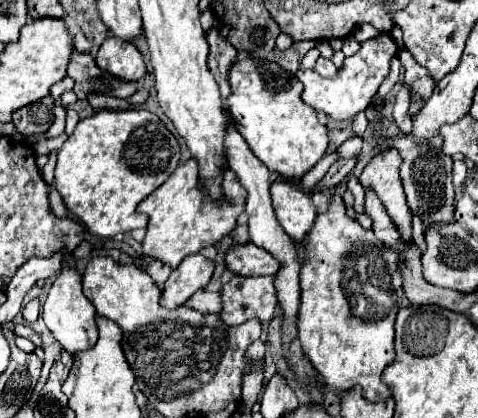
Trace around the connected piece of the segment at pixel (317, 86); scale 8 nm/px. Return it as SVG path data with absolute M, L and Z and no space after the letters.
M379 34L371 40L365 40L353 56L345 58L343 68L335 78L321 78L315 70L299 70L295 76L303 84L303 102L315 108L317 112L325 112L333 120L349 120L357 112L365 110L377 88L385 80L390 71L390 61L397 54L397 44L391 34Z

